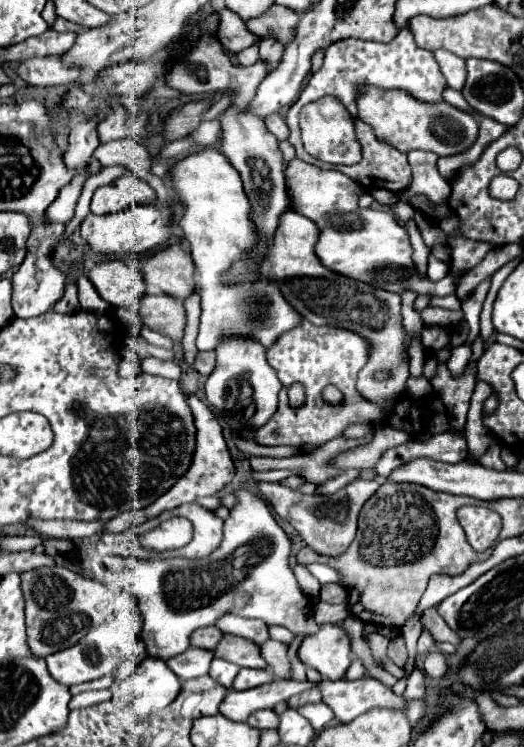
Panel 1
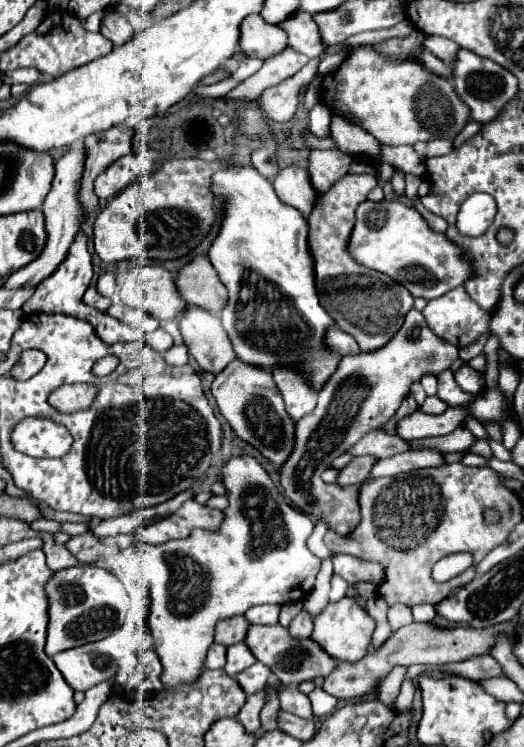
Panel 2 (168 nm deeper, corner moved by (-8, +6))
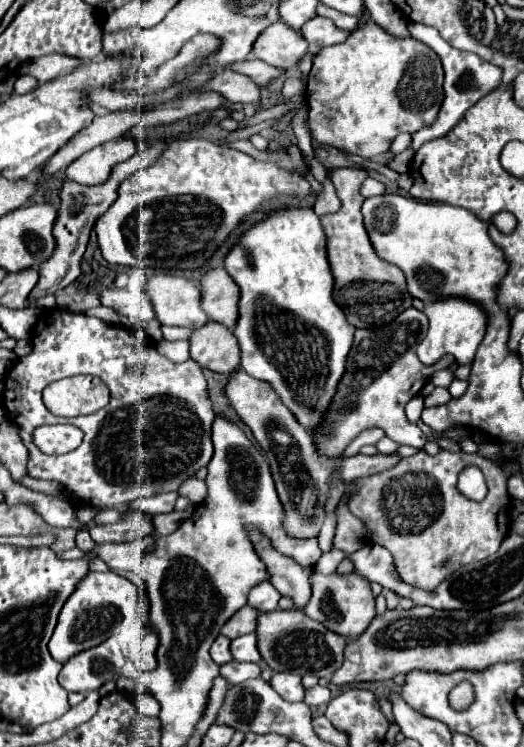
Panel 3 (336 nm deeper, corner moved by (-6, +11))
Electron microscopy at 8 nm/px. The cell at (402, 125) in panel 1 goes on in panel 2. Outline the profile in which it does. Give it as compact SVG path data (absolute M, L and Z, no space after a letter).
M361 45L345 57L345 61L321 81L319 99L329 111L341 111L351 117L351 123L363 127L381 145L413 145L419 141L431 141L435 137L453 139L469 121L469 109L457 97L453 81L435 75L425 65L415 61L397 61L397 57L381 57L373 45Z

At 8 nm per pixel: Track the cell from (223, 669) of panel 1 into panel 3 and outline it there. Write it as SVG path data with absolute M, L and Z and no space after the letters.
M245 634L231 640L231 654L237 662L261 662L255 634Z

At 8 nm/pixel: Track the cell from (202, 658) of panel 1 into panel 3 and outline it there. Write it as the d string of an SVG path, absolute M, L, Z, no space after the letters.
M217 636L217 640L215 640L215 644L211 646L211 658L215 660L215 664L225 664L225 662L231 662L233 660L233 656L231 656L231 652L229 652L229 638L225 638L225 636Z

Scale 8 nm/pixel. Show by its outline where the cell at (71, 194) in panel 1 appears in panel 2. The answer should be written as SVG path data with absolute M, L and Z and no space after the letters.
M73 145L67 155L63 155L57 165L55 165L55 179L53 179L53 187L43 203L43 213L45 213L45 223L47 223L47 245L43 249L43 253L31 261L29 265L21 267L19 271L11 273L7 277L7 281L3 283L3 287L7 289L17 289L17 287L31 287L35 289L45 277L49 277L59 265L61 261L65 259L65 253L69 251L69 245L73 243L75 235L79 233L81 229L81 219L83 219L83 213L81 213L81 205L77 201L77 181L81 177L81 167L83 167L83 161L85 161L85 149L83 145Z

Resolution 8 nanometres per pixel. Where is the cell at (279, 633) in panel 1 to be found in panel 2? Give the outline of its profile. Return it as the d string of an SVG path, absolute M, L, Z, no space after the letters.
M301 601L283 605L283 607L281 607L281 615L279 615L279 623L281 623L281 625L289 625L299 611L301 611Z

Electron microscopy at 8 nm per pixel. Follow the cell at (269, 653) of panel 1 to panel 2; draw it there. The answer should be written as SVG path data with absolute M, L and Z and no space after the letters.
M303 609L289 625L289 631L293 637L299 637L299 639L305 639L305 637L311 637L311 631L313 631L313 619L311 615Z

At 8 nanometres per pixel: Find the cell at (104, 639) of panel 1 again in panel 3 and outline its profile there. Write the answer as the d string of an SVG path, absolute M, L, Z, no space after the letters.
M109 638L89 650L71 656L59 672L59 684L67 692L99 690L105 682L117 678L121 666L123 654L119 644Z

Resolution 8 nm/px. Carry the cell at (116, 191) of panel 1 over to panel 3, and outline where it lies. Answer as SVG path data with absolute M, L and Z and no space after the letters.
M121 136L119 140L109 140L107 144L95 146L91 152L85 152L79 160L71 162L65 170L67 178L95 186L109 180L113 166L133 158L137 154L137 142L131 136Z

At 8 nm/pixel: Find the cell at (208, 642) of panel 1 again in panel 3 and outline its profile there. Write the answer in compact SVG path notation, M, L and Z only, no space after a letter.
M243 606L239 612L235 612L235 616L231 616L231 620L227 620L227 624L221 628L221 634L227 636L229 640L249 634L257 628L257 612L251 606Z

